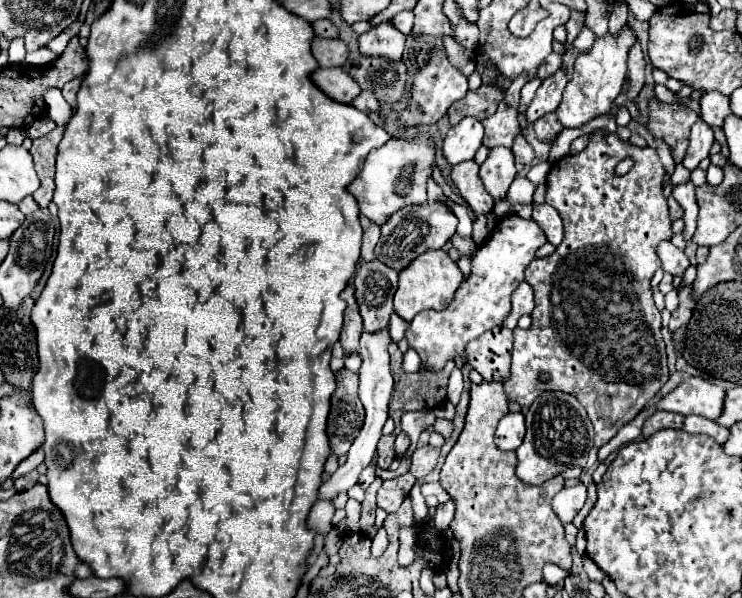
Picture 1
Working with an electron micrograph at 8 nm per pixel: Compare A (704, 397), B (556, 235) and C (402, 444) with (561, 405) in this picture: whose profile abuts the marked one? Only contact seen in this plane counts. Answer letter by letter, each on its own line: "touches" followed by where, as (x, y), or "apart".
A: apart
B: apart
C: apart

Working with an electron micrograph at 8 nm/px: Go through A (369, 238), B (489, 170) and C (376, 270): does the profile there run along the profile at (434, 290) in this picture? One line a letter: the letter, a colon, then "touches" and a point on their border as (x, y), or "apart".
A: apart
B: apart
C: touches (394, 293)

